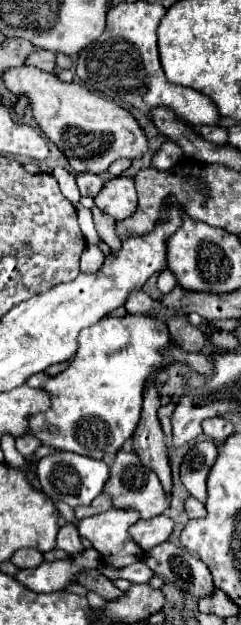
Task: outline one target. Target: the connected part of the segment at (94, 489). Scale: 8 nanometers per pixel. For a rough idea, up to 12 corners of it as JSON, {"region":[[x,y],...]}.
{"region":[[54,452],[36,464],[46,496],[88,506],[104,488],[104,460]]}

